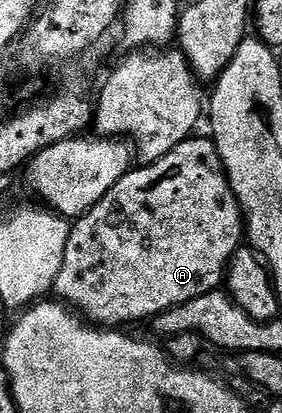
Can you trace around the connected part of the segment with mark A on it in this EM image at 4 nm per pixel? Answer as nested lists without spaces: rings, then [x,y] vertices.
[[[201,134],[194,135],[192,138],[179,142],[179,146],[175,146],[175,150],[171,150],[171,154],[167,154],[163,158],[159,158],[153,164],[146,164],[144,166],[134,167],[123,178],[119,178],[119,182],[115,186],[111,186],[111,190],[107,190],[107,194],[103,194],[103,198],[97,203],[90,212],[85,213],[84,216],[76,217],[72,221],[69,237],[67,238],[67,250],[63,254],[63,270],[59,270],[59,278],[55,285],[55,296],[58,301],[64,302],[72,311],[80,314],[90,325],[100,326],[106,330],[117,330],[122,326],[129,326],[125,324],[133,324],[136,320],[145,320],[145,322],[152,321],[153,317],[159,315],[160,312],[166,312],[172,308],[177,308],[183,302],[191,302],[191,298],[199,298],[203,294],[208,292],[218,291],[222,287],[223,281],[227,276],[227,269],[229,267],[230,260],[233,259],[233,255],[237,252],[238,248],[243,244],[243,233],[245,231],[245,222],[241,214],[241,207],[239,202],[235,198],[235,194],[231,190],[229,185],[229,179],[225,176],[225,167],[221,161],[221,156],[217,153],[217,145],[213,143],[212,139],[201,137]]]

